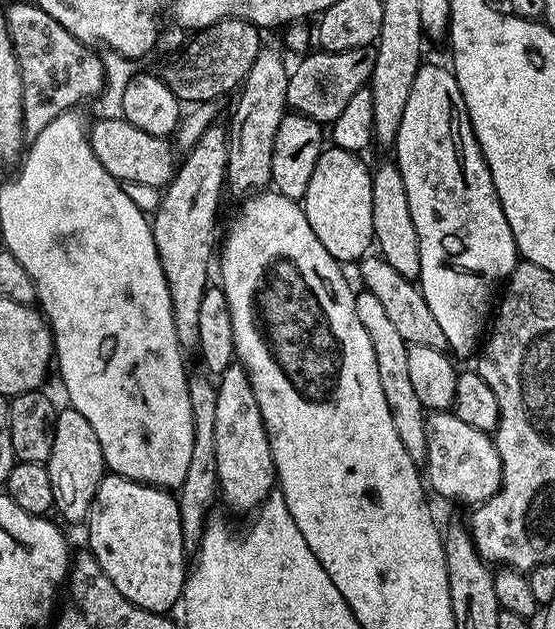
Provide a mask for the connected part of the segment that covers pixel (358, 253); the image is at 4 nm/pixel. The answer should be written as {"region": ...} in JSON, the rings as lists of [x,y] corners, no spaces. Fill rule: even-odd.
{"region":[[[332,145],[324,149],[317,160],[317,168],[313,168],[313,176],[309,176],[309,188],[302,200],[302,208],[309,220],[309,228],[313,228],[317,240],[325,244],[325,252],[333,256],[340,264],[358,263],[372,249],[375,233],[373,232],[373,188],[371,187],[372,171],[362,162],[360,155],[354,150],[342,150]]]}

